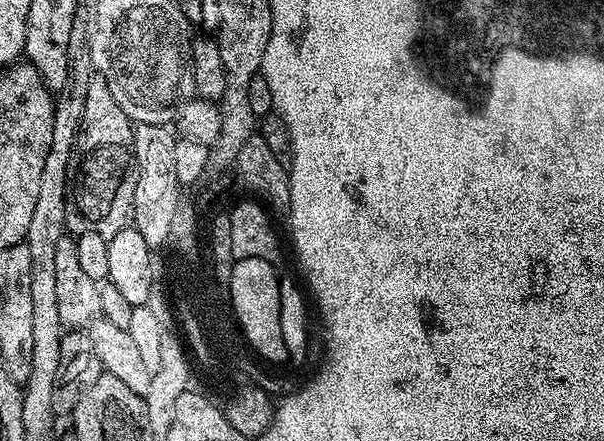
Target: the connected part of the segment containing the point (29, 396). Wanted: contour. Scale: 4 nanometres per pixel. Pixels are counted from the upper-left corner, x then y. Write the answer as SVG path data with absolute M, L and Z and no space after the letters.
M66 87L55 95L54 105L54 136L50 144L50 152L46 156L46 164L42 167L42 184L38 184L38 204L34 206L33 219L27 229L25 242L30 250L31 264L31 300L34 303L34 323L32 341L31 372L26 376L23 391L23 406L30 404L48 404L52 408L56 404L56 377L60 369L60 335L62 323L57 312L56 297L54 296L55 279L55 249L58 241L65 237L67 226L65 224L66 187L70 181L68 162L72 159L72 145L76 142L76 134L80 131L82 116L86 108L86 92L82 98L74 96L61 96L66 94Z

